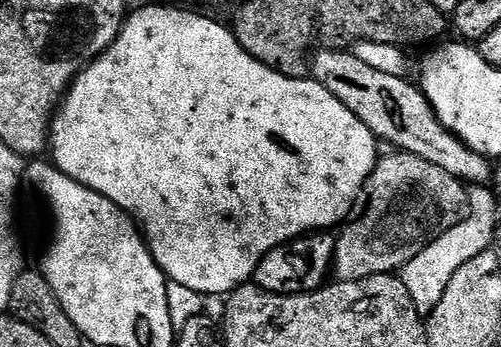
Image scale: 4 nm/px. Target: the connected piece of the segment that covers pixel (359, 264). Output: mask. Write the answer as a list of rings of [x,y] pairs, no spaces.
[[[406,151],[389,154],[393,155],[382,154],[378,158],[375,169],[365,183],[359,213],[354,214],[340,228],[341,236],[336,236],[331,271],[340,282],[363,281],[367,277],[400,272],[401,268],[407,266],[428,243],[461,222],[463,218],[463,212],[469,202],[466,184],[451,177],[451,173],[439,169],[439,165],[423,161],[423,157],[415,157]]]

